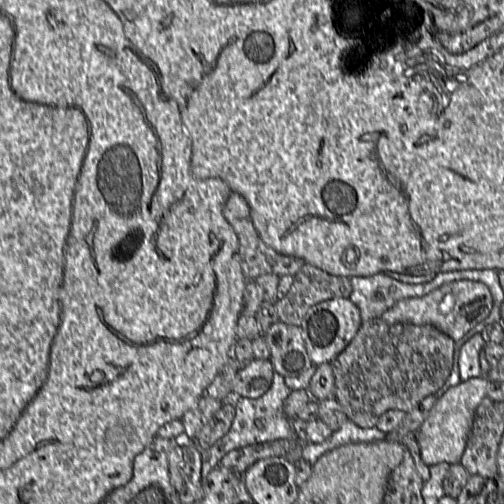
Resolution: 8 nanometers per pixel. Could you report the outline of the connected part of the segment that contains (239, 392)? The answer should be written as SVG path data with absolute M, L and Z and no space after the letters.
M253 359L236 374L232 395L234 398L258 399L270 389L273 376L274 368L269 359Z

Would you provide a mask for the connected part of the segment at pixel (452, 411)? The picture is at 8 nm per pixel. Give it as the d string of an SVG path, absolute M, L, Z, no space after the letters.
M475 377L450 388L432 407L415 437L418 441L421 459L428 466L441 462L450 465L459 463L470 434L474 413L480 402L487 396L490 386L487 377Z

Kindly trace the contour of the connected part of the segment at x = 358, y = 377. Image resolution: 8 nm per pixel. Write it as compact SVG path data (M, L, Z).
M380 317L361 323L351 342L334 360L330 362L335 378L334 399L341 405L347 418L354 422L358 427L363 429L373 428L376 426L378 419L385 412L389 410L401 410L407 413L424 398L434 395L440 388L442 388L452 370L454 347L455 341L432 325L415 325L409 323L388 324Z

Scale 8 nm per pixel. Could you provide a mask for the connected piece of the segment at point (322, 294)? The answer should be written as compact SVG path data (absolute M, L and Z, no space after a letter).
M309 263L293 278L286 295L274 303L279 321L290 325L300 326L312 306L333 298L349 298L352 292L349 277L331 275Z

